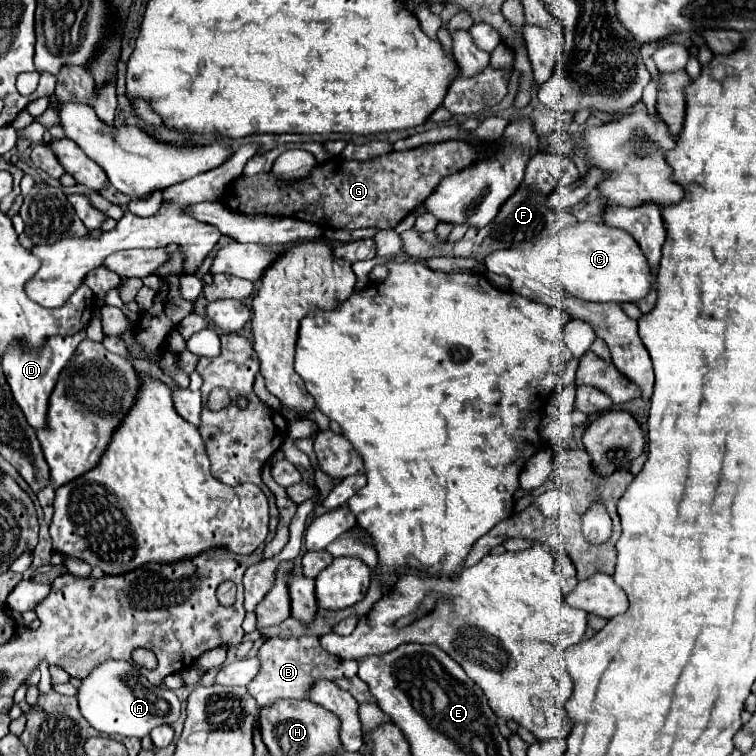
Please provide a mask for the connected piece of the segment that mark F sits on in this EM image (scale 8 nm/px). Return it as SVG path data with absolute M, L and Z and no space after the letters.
M520 184L518 190L500 206L500 212L496 214L496 218L486 224L484 228L468 228L466 234L458 240L458 242L450 242L450 244L442 244L442 246L432 246L428 242L424 242L420 238L420 234L414 229L406 230L400 234L400 238L404 240L404 250L410 256L416 258L432 258L432 256L454 256L454 258L472 258L476 262L484 262L484 258L500 248L516 248L522 250L524 242L528 242L530 238L534 238L546 224L548 224L548 216L550 216L550 208L548 208L548 196L540 194L538 190Z

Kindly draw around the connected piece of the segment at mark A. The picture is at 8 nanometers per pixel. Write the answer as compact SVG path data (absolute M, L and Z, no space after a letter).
M106 660L82 680L82 686L78 688L78 706L82 716L98 732L136 738L148 736L156 726L172 726L180 718L178 696L168 688L164 690L164 686L150 684L146 676L138 672L138 668L132 668L130 662L122 660Z

